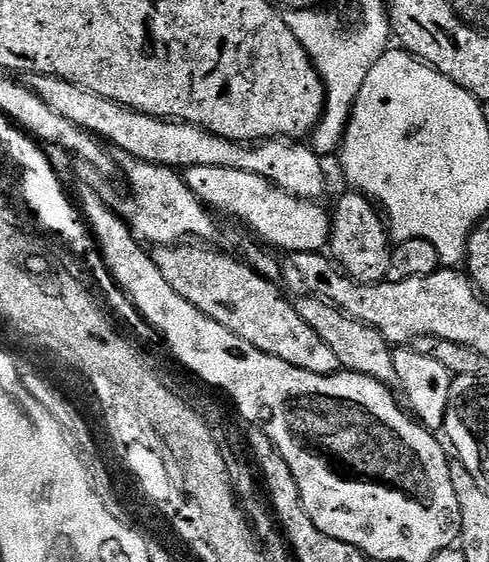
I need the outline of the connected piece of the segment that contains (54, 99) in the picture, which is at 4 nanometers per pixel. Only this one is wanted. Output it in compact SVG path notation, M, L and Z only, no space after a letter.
M47 74L29 75L28 85L30 91L48 104L52 112L64 116L64 120L72 120L80 129L87 130L97 136L103 143L116 146L125 155L139 158L142 162L151 162L157 166L169 166L171 168L185 168L187 166L211 166L212 168L236 168L240 172L252 172L261 178L287 190L290 194L297 194L300 198L317 199L318 194L326 190L326 170L322 167L323 159L314 151L313 145L302 140L288 138L268 138L261 142L233 142L224 136L216 136L199 126L193 126L191 122L176 122L173 118L157 118L151 114L142 114L139 110L133 110L127 106L116 104L104 96L96 96L96 92L88 92L88 88L80 88L80 84L72 84L68 80L60 80L60 76L48 76Z

